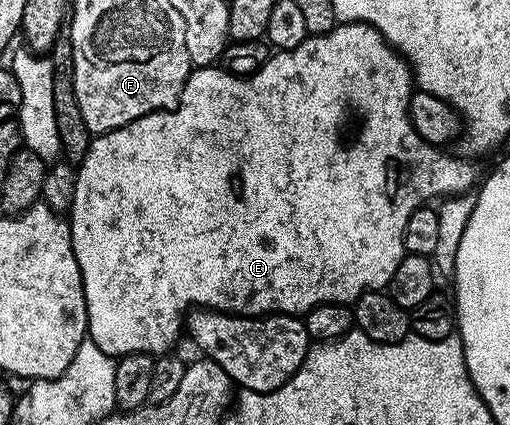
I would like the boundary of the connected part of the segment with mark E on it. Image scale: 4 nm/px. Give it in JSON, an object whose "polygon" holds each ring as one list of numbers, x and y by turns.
{"polygon":[[339,23,329,33,308,35,305,41,301,41,301,45,297,45,293,49,288,51,276,50,265,61,265,65,261,65,261,69,257,69,252,75,246,77,232,75,230,71,219,65,194,68,191,76,185,81,181,97,174,107,154,111,145,117,137,117,137,121,129,121,124,127,96,134,91,140,83,162,78,164,77,189,73,193,73,205,69,212,71,244,73,245,73,253,77,257,77,265,81,269,81,281,83,282,85,305,87,306,87,333,90,341,94,343,97,349,101,349,104,355,110,357,128,355,129,353,145,353,158,357,174,348,171,346,178,341,179,331,181,335,184,330,185,316,189,309,210,309,212,311,222,311,224,315,250,315,252,317,262,317,264,315,302,317,322,303,346,303,351,305,354,304,356,299,360,299,366,291,384,290,394,273,397,272,397,267,401,265,405,254,403,234,405,233,405,221,409,221,409,213,413,213,428,201,450,196,454,191,459,193,470,192,472,190,470,187,473,186,472,188,474,188,480,178,479,171,470,163,470,161,472,162,470,158,467,158,468,160,455,160,453,156,446,155,448,153,446,150,429,145,417,133,417,129,413,129,409,117,409,101,411,100,412,90,413,76,410,67,407,65,407,60,402,58,395,48,387,44,385,37,381,37,381,33,377,33,375,27,371,27,367,23]]}

